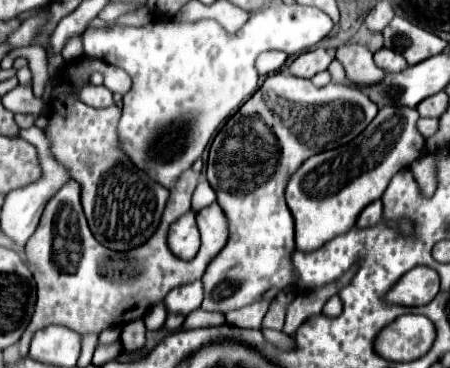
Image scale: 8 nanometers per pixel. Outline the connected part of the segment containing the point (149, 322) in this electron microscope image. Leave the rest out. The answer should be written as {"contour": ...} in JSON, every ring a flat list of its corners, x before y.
{"contour":[[163,303,153,305,153,307,149,309,149,313,143,317,143,321,145,321,147,327,159,327,159,325,165,323,165,319,167,319,167,313,165,313]]}

